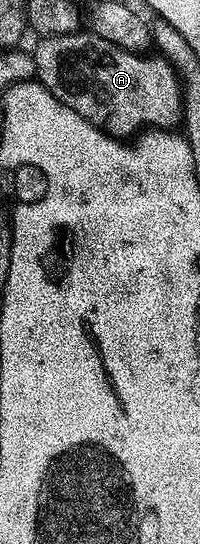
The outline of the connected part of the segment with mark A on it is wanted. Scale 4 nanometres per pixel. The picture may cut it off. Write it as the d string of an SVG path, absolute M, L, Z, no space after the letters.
M79 30L67 36L48 36L39 39L37 43L38 45L32 48L37 83L43 84L54 97L64 102L64 106L76 110L80 118L96 125L107 136L130 138L147 126L156 130L170 130L175 127L174 123L177 125L181 121L180 81L167 60L145 60L145 55L124 50L90 30Z

